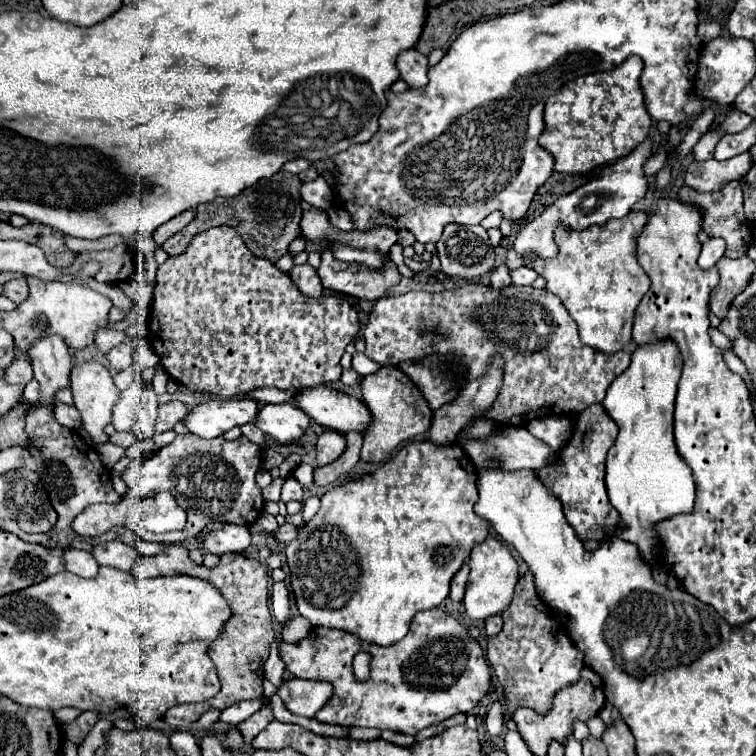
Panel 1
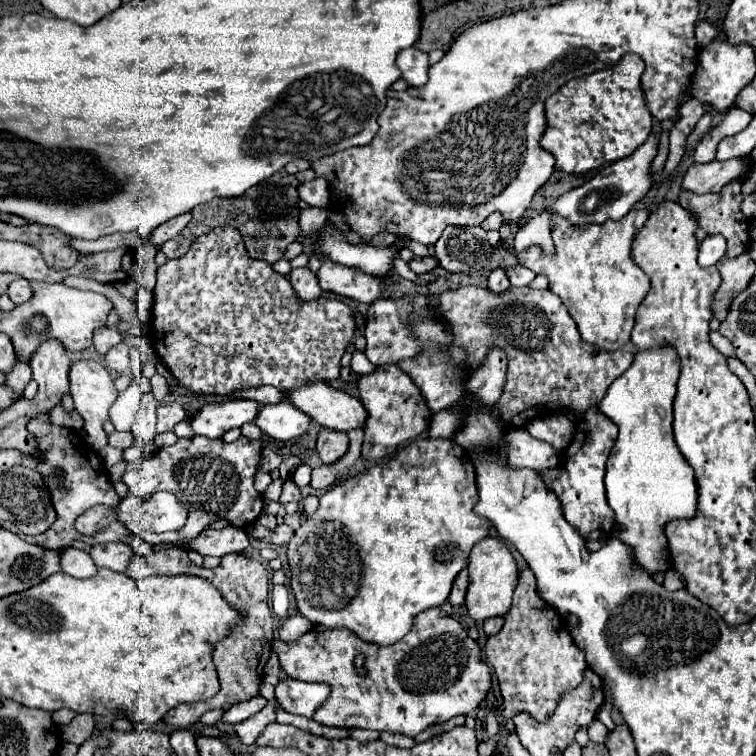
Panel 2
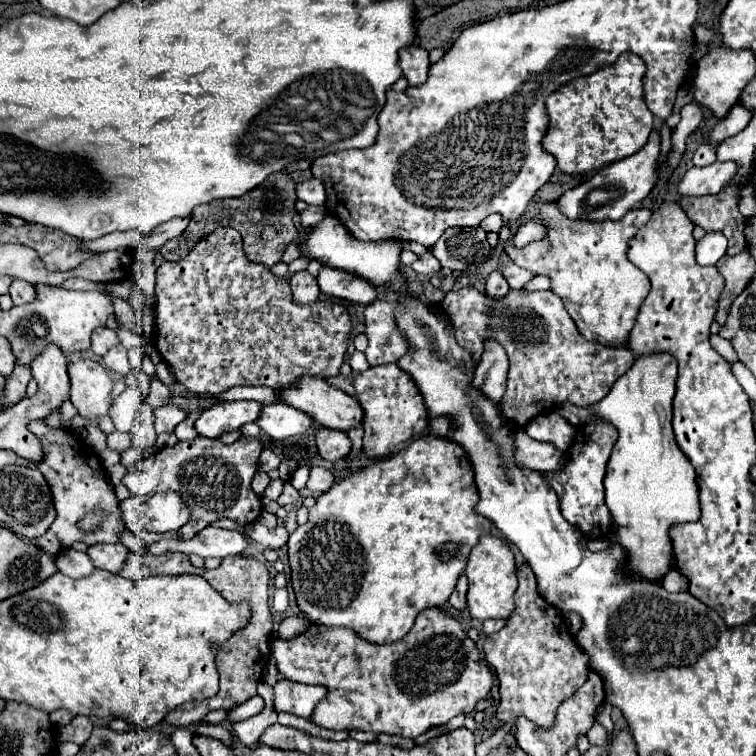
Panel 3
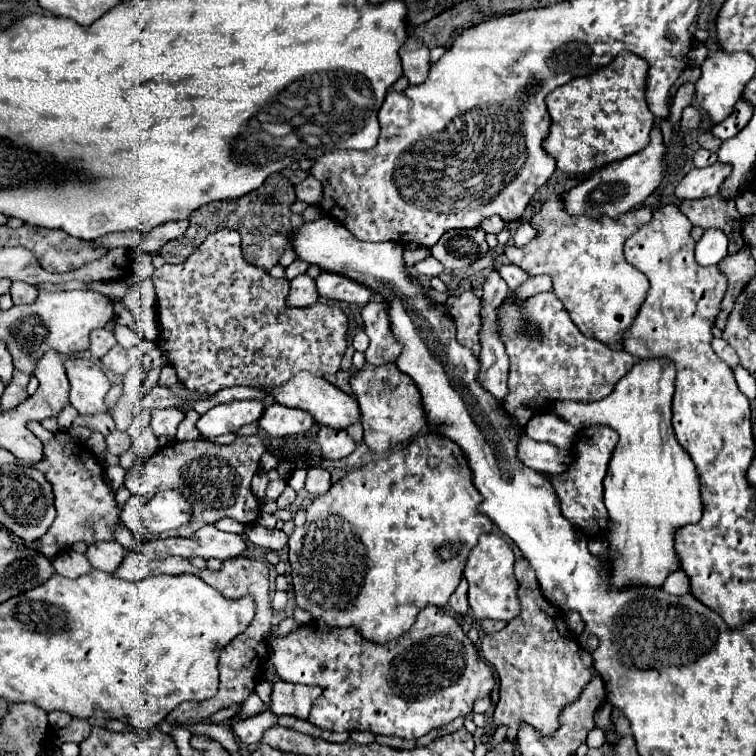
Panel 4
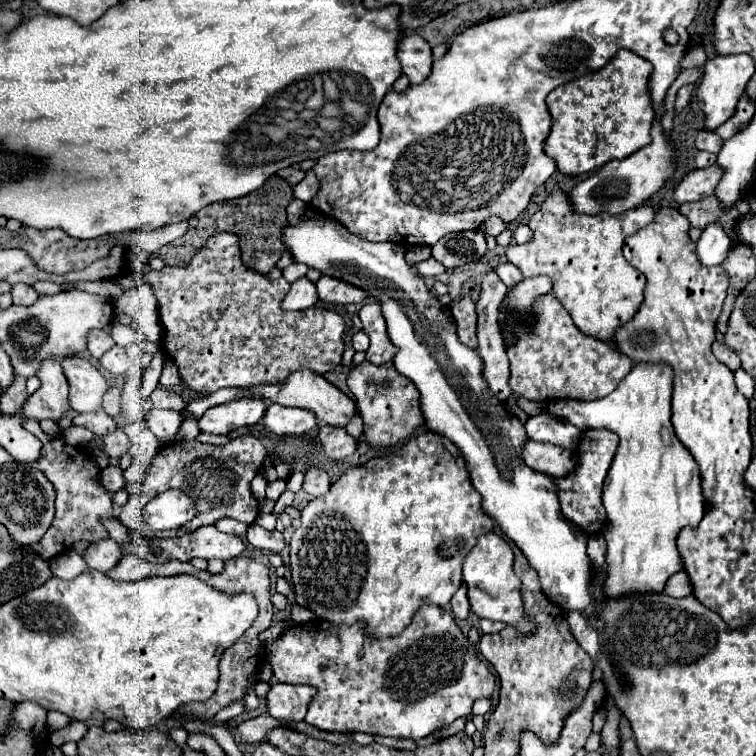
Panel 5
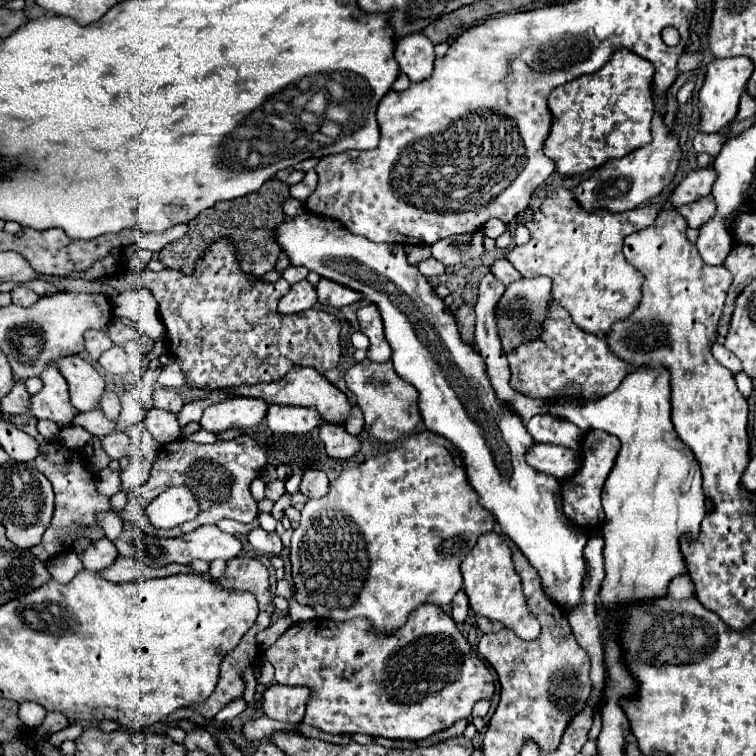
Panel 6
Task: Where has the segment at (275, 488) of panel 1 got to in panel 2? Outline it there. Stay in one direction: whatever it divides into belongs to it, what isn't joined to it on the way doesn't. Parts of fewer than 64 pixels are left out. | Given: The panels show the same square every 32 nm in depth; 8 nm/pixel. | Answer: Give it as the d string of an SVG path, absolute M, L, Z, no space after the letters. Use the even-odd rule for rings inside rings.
M278 478L278 480L274 480L264 492L262 492L262 496L264 496L264 500L274 500L274 502L278 502L278 498L280 498L280 492L282 492L282 484L284 484L284 480L282 478Z

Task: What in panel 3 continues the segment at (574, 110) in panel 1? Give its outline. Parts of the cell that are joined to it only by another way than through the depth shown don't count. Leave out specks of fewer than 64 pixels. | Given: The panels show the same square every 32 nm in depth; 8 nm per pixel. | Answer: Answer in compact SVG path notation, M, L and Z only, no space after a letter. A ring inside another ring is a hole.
M624 52L616 64L590 76L574 78L548 96L546 110L550 124L542 138L542 146L556 158L562 172L584 174L598 170L620 158L632 156L646 144L654 116L644 102L644 72L644 60L636 54Z

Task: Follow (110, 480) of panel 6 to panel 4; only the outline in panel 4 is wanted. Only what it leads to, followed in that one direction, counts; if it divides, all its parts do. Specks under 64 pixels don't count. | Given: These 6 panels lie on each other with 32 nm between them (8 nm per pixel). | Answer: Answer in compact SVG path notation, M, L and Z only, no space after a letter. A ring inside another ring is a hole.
M108 466L104 470L104 480L106 484L114 490L114 488L120 488L120 484L124 484L124 476L126 476L126 470L122 466Z

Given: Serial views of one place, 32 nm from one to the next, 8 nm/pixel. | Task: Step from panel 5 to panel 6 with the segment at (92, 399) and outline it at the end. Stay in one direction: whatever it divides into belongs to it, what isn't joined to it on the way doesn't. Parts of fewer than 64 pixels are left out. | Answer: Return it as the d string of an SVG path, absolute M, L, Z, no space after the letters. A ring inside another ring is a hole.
M80 356L60 358L60 372L70 386L70 400L78 412L88 412L100 408L100 398L106 390L106 382L100 372Z

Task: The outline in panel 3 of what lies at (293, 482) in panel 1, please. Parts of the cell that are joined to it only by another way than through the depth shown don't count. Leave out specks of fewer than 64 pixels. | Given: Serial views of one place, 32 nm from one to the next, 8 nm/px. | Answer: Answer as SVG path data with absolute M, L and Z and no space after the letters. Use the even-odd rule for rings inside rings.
M286 482L286 484L284 484L284 492L282 492L280 498L278 498L278 504L280 504L280 506L286 506L286 504L294 504L294 502L298 502L298 500L300 500L298 490L296 490L290 482Z

